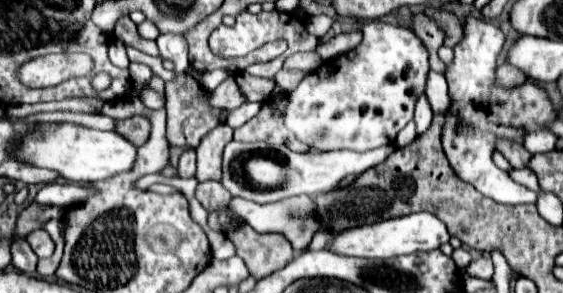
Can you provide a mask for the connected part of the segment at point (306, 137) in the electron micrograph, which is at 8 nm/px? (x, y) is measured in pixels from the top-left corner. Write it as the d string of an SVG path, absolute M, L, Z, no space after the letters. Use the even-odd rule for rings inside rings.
M370 21L362 27L362 33L364 39L356 49L322 63L316 71L306 75L294 91L288 93L288 105L284 109L284 125L296 135L298 141L306 143L310 149L368 151L374 147L394 143L398 131L406 127L408 121L412 121L416 97L426 87L426 75L430 69L428 51L410 29L398 25Z

